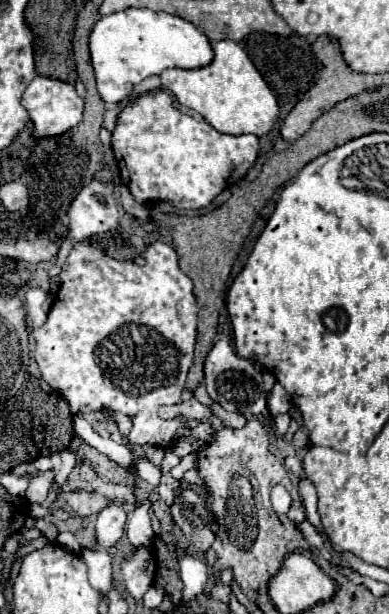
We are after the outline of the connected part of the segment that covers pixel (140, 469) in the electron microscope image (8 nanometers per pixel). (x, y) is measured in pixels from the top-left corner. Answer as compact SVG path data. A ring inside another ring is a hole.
M135 445L135 455L133 455L133 463L135 463L135 469L139 473L139 477L143 481L147 481L149 485L159 485L159 477L161 477L161 471L145 457L143 453L143 447Z

